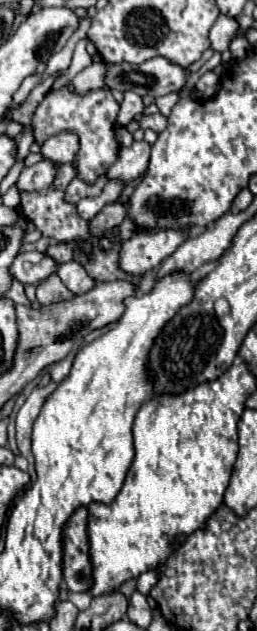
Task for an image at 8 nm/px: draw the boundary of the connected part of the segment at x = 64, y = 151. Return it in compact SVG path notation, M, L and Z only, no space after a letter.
M61 133L61 135L55 135L51 139L47 139L43 145L41 145L41 155L43 159L47 161L53 161L57 167L61 165L67 165L75 151L77 151L77 135L73 133Z

